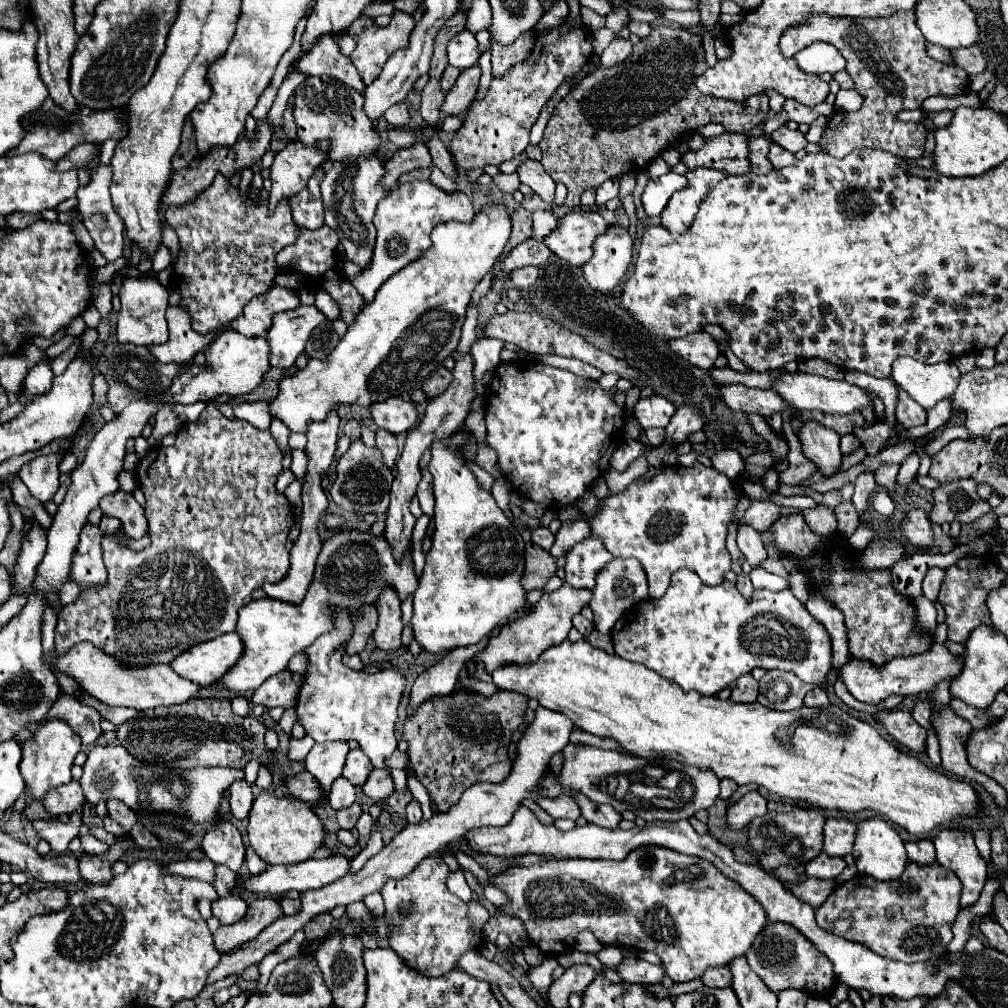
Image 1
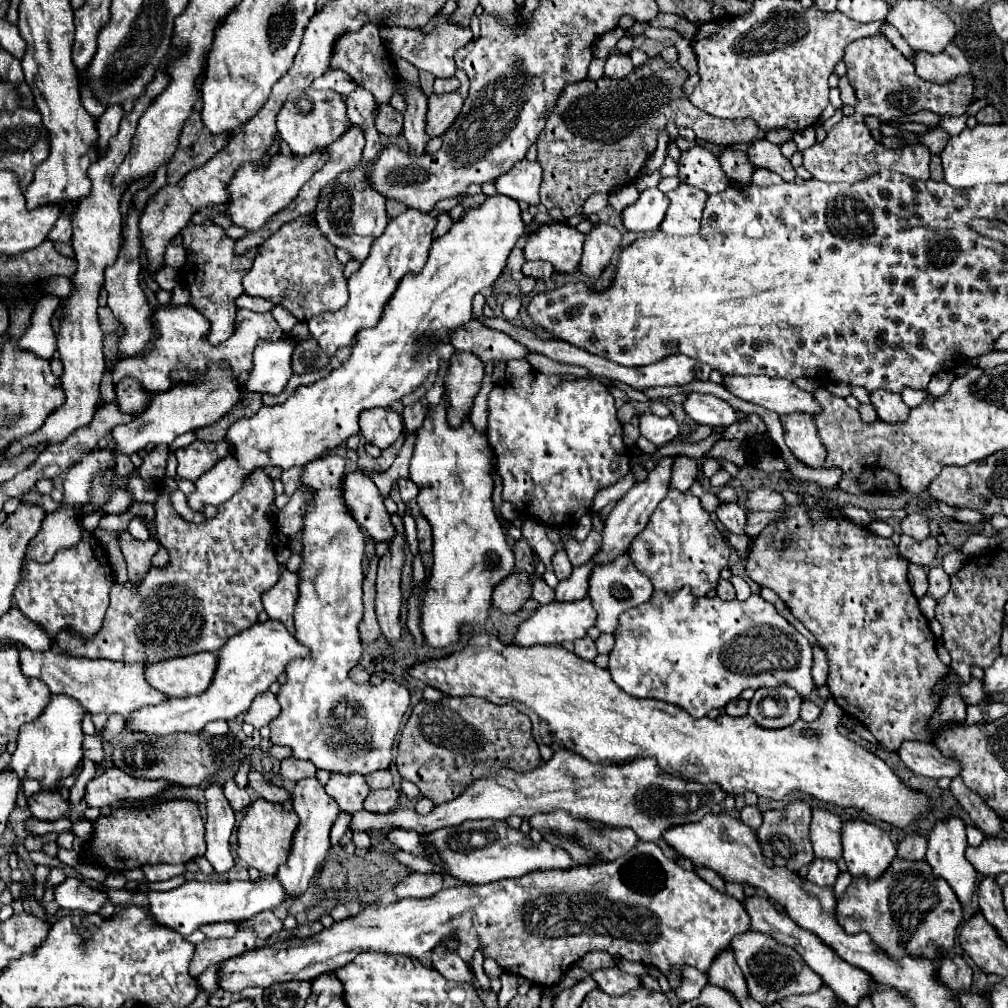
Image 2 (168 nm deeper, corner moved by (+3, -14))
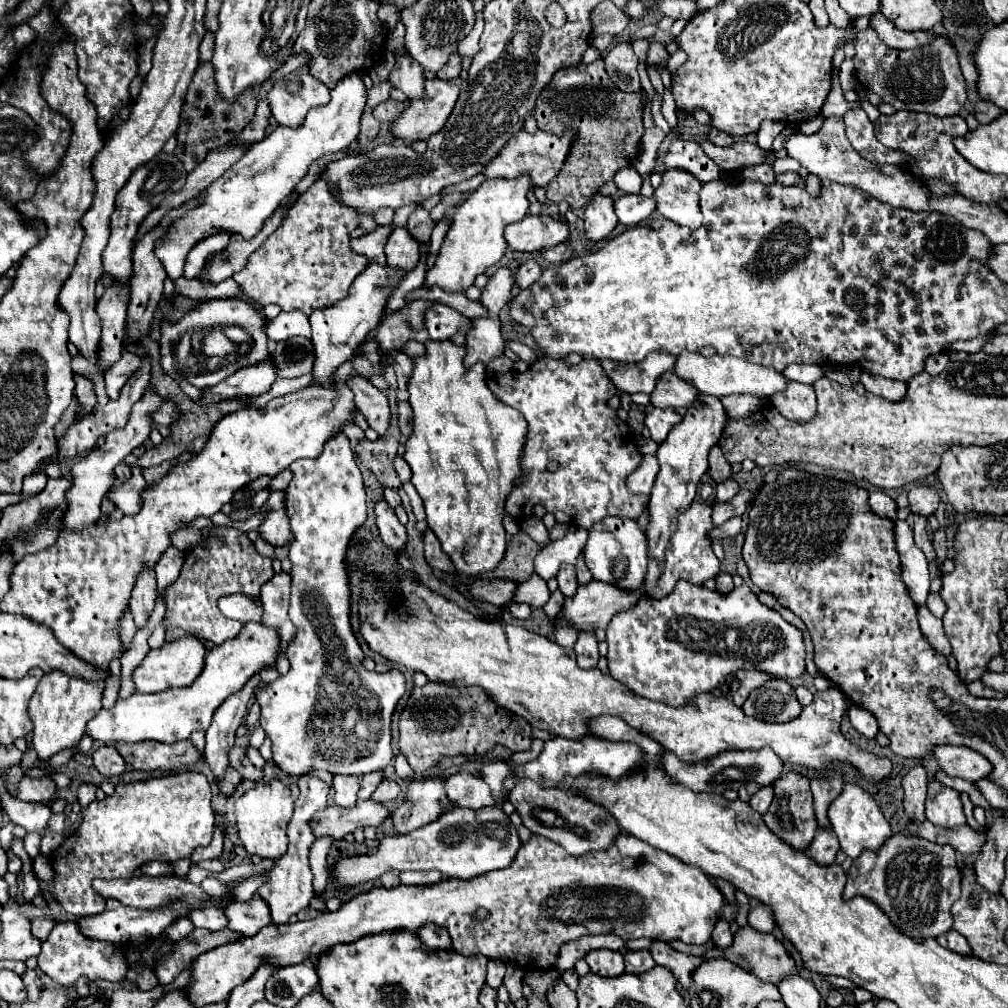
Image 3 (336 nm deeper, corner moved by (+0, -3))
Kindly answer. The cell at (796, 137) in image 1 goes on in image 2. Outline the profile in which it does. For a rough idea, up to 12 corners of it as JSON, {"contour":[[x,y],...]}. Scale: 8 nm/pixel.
{"contour":[[756,140],[748,148],[756,168],[768,168],[794,182],[792,162],[782,156],[780,146]]}

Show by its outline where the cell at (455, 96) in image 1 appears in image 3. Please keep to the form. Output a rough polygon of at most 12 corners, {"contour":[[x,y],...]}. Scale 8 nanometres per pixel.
{"contour":[[459,79],[425,81],[389,131],[405,145],[443,129]]}

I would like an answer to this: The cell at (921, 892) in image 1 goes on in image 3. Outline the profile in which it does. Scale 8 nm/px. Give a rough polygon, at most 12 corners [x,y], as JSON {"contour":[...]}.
{"contour":[[889,837],[851,865],[863,895],[915,939],[951,929],[951,845]]}

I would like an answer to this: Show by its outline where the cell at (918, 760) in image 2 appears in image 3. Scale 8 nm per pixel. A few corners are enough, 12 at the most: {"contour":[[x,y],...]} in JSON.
{"contour":[[969,747],[933,749],[939,767],[969,783],[993,765]]}

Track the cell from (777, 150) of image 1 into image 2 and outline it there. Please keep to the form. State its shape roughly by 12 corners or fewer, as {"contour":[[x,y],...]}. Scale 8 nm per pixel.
{"contour":[[756,168],[752,184],[756,186],[772,186],[782,182],[782,176]]}

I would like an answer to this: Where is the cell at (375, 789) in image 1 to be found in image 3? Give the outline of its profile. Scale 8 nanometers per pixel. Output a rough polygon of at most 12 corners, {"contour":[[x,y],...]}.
{"contour":[[383,779],[373,801],[387,803],[401,793],[397,781]]}

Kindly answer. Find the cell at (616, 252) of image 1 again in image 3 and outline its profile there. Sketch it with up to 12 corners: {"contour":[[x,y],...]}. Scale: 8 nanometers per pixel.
{"contour":[[593,193],[585,209],[591,241],[605,239],[617,225],[613,199]]}

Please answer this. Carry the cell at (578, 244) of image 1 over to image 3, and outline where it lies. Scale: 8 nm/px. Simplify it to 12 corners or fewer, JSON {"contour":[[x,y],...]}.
{"contour":[[549,215],[505,227],[521,253],[565,243],[569,227]]}

